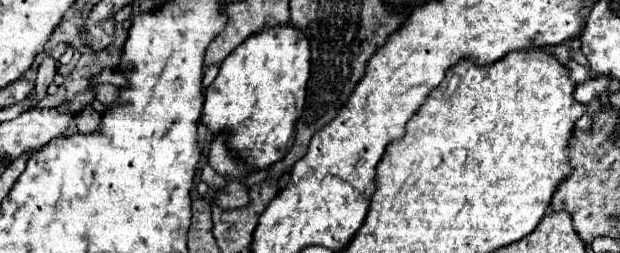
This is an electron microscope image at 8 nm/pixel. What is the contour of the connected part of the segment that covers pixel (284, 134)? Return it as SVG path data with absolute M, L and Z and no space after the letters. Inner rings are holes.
M280 24L280 26L262 28L260 32L248 36L248 38L246 38L234 52L230 52L230 56L222 62L216 80L206 88L206 102L204 102L204 114L206 114L206 116L202 116L202 122L212 130L212 134L218 134L218 132L222 132L222 130L228 130L228 132L230 132L230 138L228 138L230 148L232 148L240 158L244 158L252 168L256 168L256 170L268 168L270 164L282 160L284 154L290 150L290 146L294 144L294 126L296 126L296 120L298 120L298 110L304 108L308 78L310 78L310 38L306 36L306 30L304 30L304 28L296 28L294 24Z

